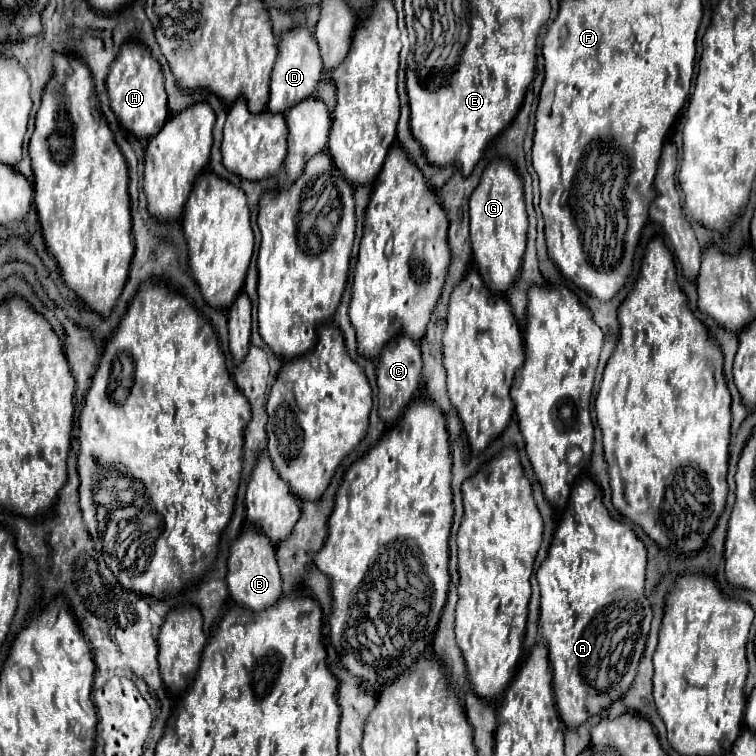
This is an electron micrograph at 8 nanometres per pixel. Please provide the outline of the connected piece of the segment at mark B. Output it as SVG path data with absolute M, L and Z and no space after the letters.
M250 526L242 530L238 540L234 540L230 546L226 582L230 588L230 596L238 604L254 612L260 612L262 608L272 606L282 596L282 578L280 578L280 570L276 564L276 546L268 542L266 534L260 534L260 530L250 528Z

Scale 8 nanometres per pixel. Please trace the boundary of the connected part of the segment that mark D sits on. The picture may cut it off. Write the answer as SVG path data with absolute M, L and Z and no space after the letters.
M296 28L286 32L278 44L278 58L276 58L272 82L270 82L268 110L272 114L284 114L298 102L314 96L316 84L320 82L320 74L322 74L322 56L320 56L318 42L310 34L310 30Z

